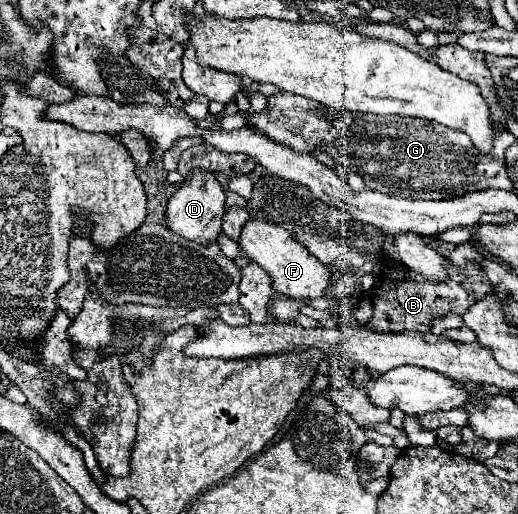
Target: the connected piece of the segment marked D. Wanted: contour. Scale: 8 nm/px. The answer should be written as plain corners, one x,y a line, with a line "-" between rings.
195,169
187,179
181,183
181,187
173,193
173,197
167,203
167,221
169,229
183,235
185,239
197,241
197,243
211,243
217,241
217,235
221,233
221,219
223,219
223,207
225,207
225,193
215,173
205,169

